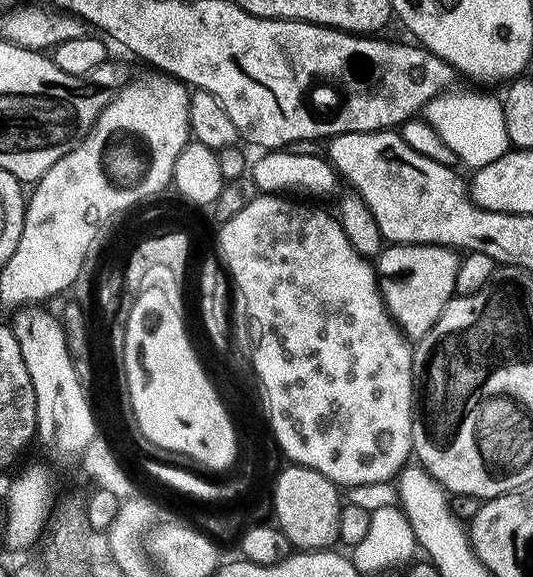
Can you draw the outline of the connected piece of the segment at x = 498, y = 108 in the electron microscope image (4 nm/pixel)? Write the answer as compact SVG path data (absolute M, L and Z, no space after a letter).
M446 91L435 96L426 104L423 117L437 131L442 142L453 151L456 160L474 171L488 166L510 150L504 109L497 97L465 91L455 92Z

